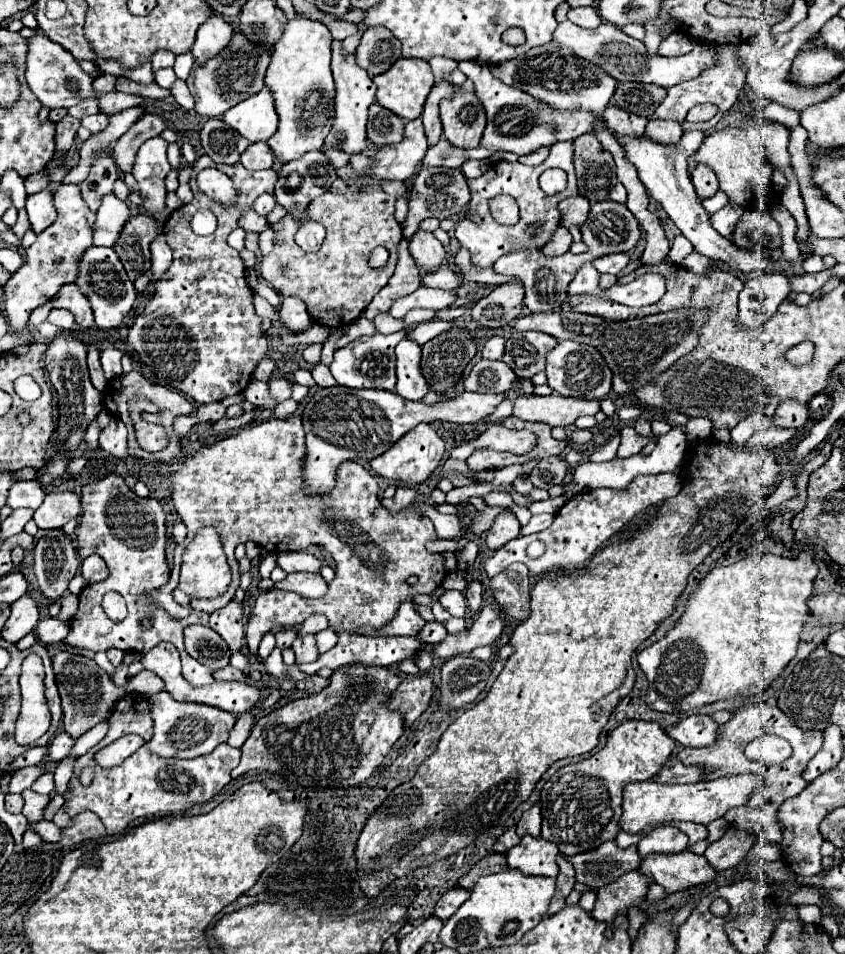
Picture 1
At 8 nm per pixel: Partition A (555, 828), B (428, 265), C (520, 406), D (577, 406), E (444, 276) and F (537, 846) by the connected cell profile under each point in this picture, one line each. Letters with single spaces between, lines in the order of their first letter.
A
B
C D
E
F

